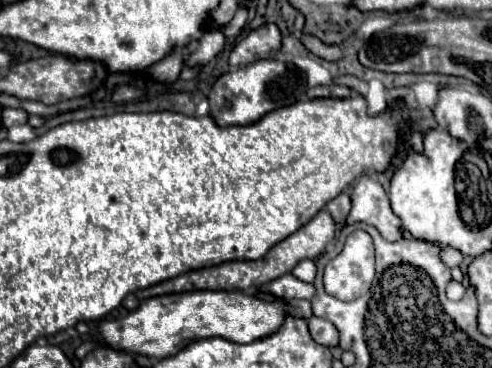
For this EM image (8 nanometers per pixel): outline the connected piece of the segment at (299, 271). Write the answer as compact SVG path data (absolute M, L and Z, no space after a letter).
M301 260L293 272L291 272L295 278L299 278L301 282L313 282L315 280L315 264L313 260Z

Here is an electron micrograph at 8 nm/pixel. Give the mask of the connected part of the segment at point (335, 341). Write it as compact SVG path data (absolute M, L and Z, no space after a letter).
M311 316L309 318L309 332L311 332L313 340L317 340L323 346L339 346L339 330L329 320Z

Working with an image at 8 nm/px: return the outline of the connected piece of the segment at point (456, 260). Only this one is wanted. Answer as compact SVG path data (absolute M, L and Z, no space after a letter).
M445 246L445 248L441 248L441 260L443 260L445 266L455 268L455 266L459 266L459 264L463 262L463 256L461 256L461 252L457 252L457 250Z

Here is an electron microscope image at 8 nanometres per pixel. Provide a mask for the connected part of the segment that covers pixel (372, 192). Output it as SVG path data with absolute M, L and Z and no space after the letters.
M369 176L357 178L355 186L349 188L349 196L351 196L351 212L347 218L349 224L355 222L371 224L379 230L379 234L387 242L399 240L403 236L401 220L393 214L389 198L377 178Z

